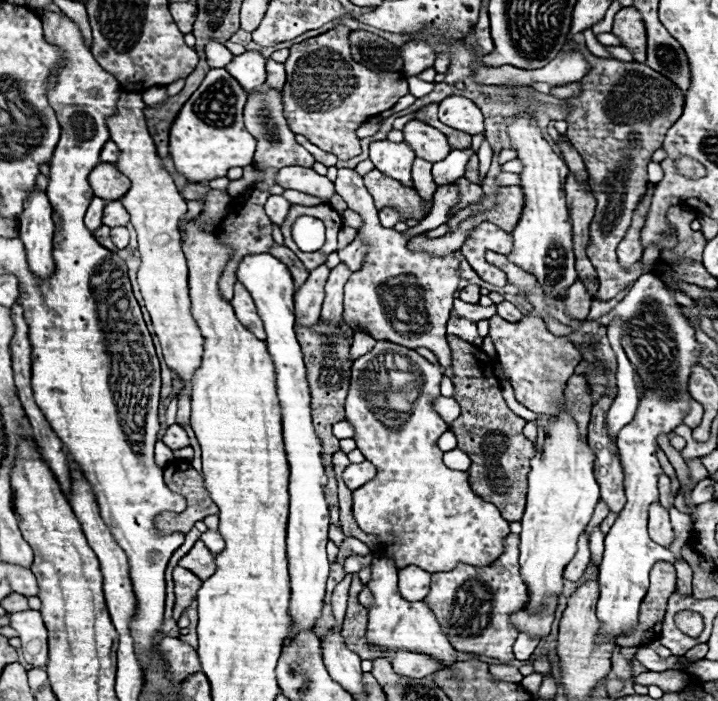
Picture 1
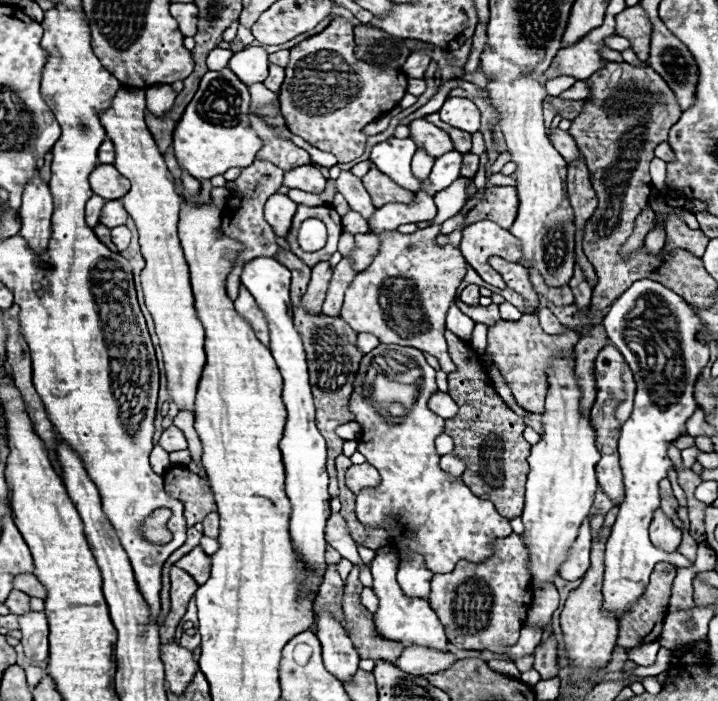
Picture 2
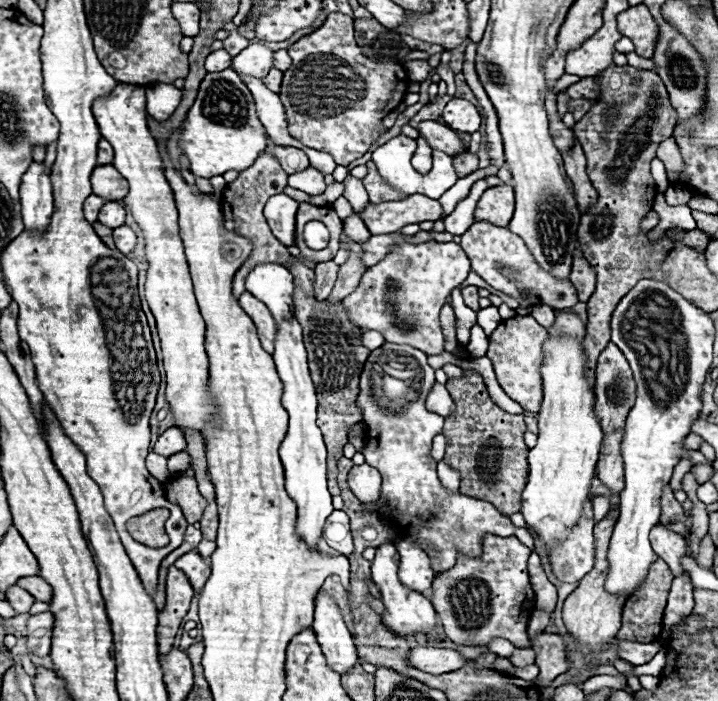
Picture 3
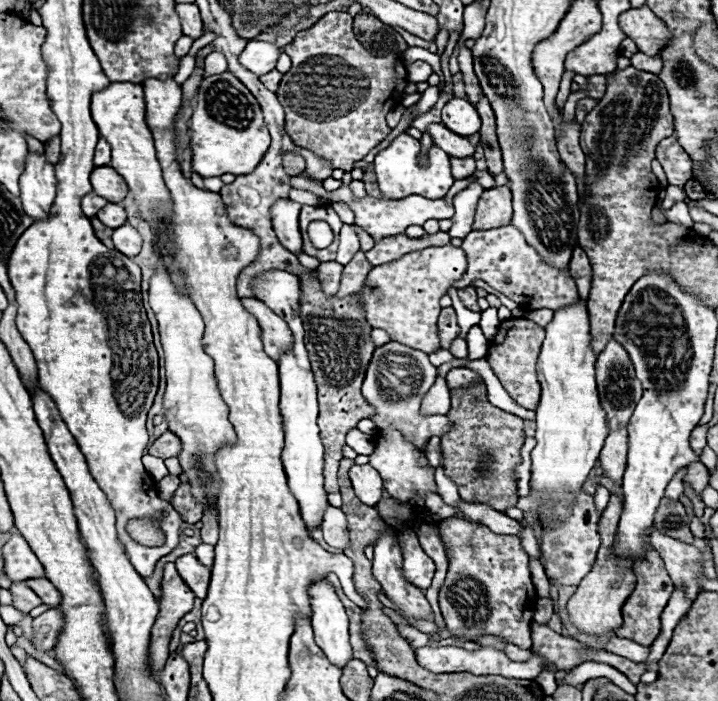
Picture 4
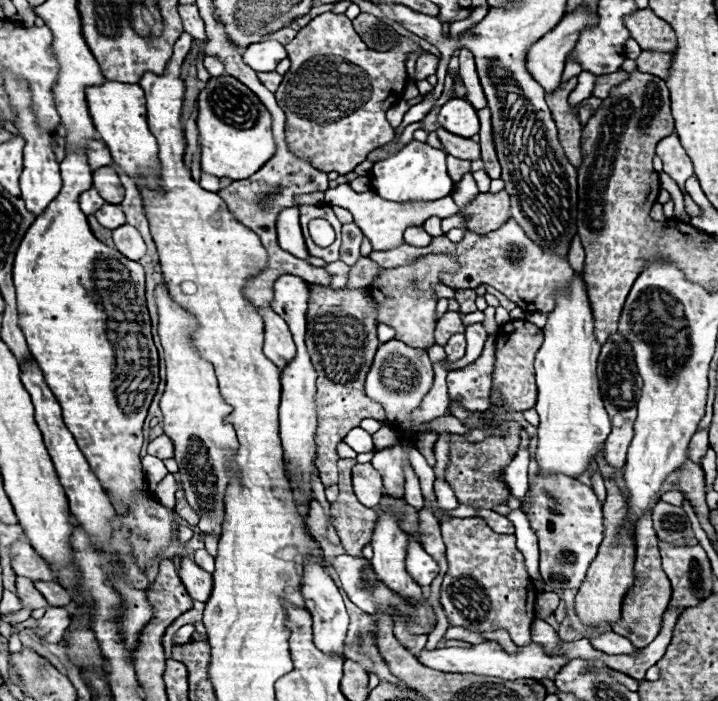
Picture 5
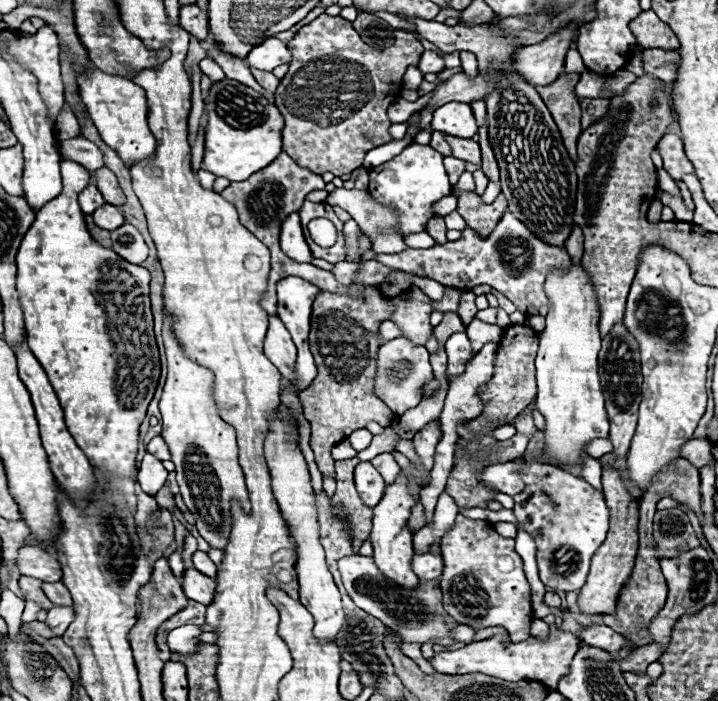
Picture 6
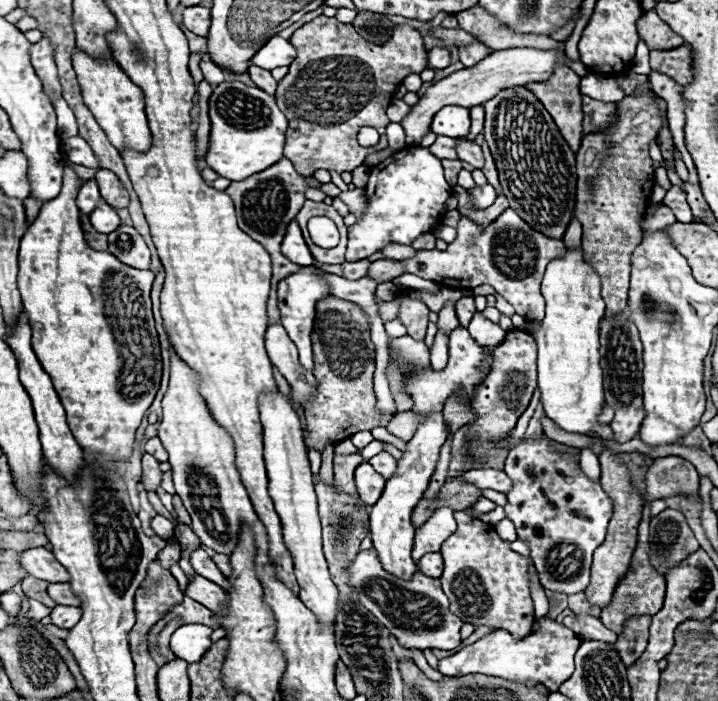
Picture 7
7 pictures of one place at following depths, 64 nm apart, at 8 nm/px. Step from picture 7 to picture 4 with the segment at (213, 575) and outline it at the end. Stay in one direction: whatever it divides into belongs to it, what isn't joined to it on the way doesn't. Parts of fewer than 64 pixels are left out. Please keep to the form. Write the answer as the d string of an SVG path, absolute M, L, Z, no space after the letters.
M202 542L202 544L194 550L194 554L198 556L198 560L200 560L204 566L212 566L212 562L214 562L214 546Z

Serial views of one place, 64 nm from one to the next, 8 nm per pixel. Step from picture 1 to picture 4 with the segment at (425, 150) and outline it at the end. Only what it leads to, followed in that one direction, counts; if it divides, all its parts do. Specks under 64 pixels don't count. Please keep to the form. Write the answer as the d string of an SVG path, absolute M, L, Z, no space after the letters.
M428 124L426 134L432 136L434 146L442 148L450 156L466 158L476 152L476 148L468 142L468 138L462 138L462 136L454 134L452 130L446 130L446 126L442 126L442 124Z

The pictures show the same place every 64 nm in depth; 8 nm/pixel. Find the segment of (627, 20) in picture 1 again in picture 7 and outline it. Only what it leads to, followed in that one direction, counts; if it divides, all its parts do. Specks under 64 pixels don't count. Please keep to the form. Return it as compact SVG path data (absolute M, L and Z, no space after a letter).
M650 10L638 18L636 32L650 50L652 48L654 50L672 50L672 48L678 48L684 44L682 38L678 34L674 34L670 30L670 26L666 22L662 22L654 10Z

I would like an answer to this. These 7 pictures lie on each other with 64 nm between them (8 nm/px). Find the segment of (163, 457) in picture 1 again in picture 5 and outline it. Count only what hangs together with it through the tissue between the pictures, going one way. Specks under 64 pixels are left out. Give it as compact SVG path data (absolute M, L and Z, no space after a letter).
M146 454L146 456L142 458L142 466L144 466L144 478L146 478L144 486L146 486L148 490L154 490L156 484L168 474L164 462L158 460L156 456L150 456L150 454Z

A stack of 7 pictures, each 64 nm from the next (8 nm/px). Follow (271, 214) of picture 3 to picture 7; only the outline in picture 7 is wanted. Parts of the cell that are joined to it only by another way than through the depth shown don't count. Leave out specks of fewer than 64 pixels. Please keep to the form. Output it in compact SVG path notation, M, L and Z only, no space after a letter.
M296 220L290 222L290 226L286 228L286 234L282 240L282 254L286 254L286 258L290 258L294 264L300 264L300 266L312 266L314 262Z

